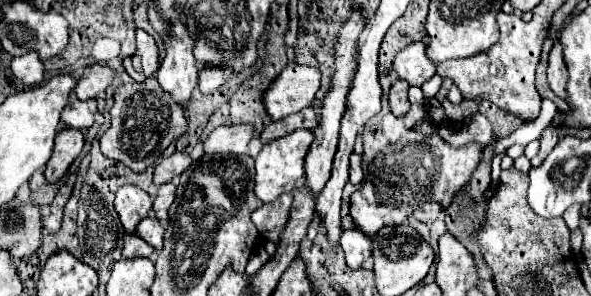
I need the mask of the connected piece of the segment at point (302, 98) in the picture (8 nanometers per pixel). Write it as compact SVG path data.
M286 66L264 94L264 104L272 120L282 120L310 106L320 90L322 72L312 66Z

